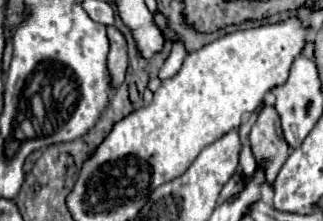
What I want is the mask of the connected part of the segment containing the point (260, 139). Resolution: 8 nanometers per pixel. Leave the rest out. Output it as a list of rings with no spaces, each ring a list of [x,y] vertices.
[[[266,105],[260,111],[250,131],[250,147],[256,159],[256,165],[264,169],[266,183],[272,185],[290,153],[280,129],[280,117],[272,105]]]

